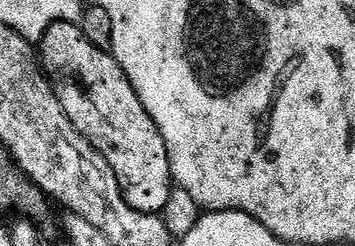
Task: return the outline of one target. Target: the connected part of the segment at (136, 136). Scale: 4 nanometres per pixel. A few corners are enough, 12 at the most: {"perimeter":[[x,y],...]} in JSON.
{"perimeter":[[54,23],[40,62],[124,201],[162,212],[170,154],[113,54]]}

